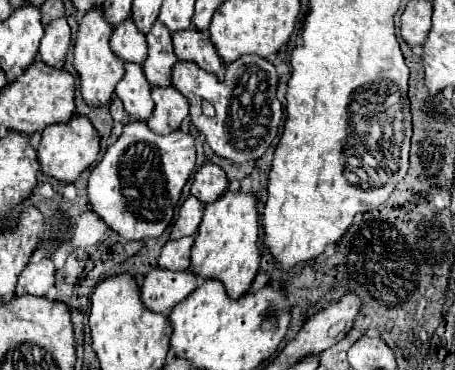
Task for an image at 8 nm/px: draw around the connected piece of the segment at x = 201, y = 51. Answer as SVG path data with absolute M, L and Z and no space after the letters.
M185 30L185 34L175 34L173 48L181 62L197 64L205 72L215 74L219 82L225 76L225 66L223 66L221 58L217 58L217 52L213 50L213 44L209 42L207 32Z

